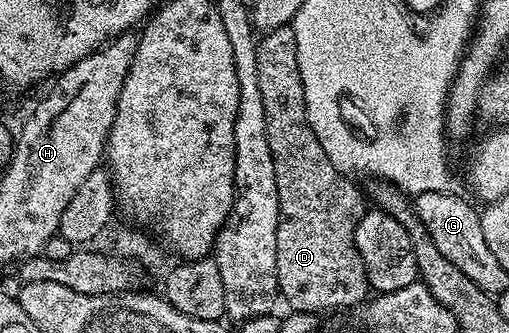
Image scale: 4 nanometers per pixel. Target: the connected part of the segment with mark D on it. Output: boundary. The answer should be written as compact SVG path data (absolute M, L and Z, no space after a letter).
M290 24L279 26L276 29L268 29L258 38L257 44L257 71L261 83L261 99L265 99L265 127L269 135L269 147L273 151L273 167L277 171L277 199L279 200L279 226L277 227L277 275L279 276L279 292L282 300L291 304L290 308L297 313L313 313L322 315L326 309L347 309L350 305L362 306L369 297L369 286L367 284L367 268L361 259L361 255L355 246L355 232L357 223L363 218L365 212L365 193L351 182L348 174L341 173L339 168L332 163L329 155L325 155L325 147L317 139L313 127L307 118L307 104L305 103L305 91L299 74L297 63L297 43L295 42L295 30Z

